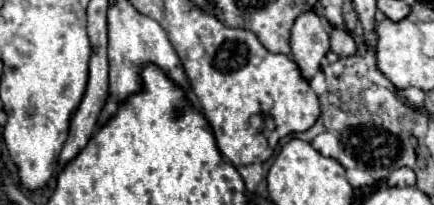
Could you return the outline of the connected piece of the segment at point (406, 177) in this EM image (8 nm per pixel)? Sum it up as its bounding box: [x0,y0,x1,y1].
[387,168,417,188]

